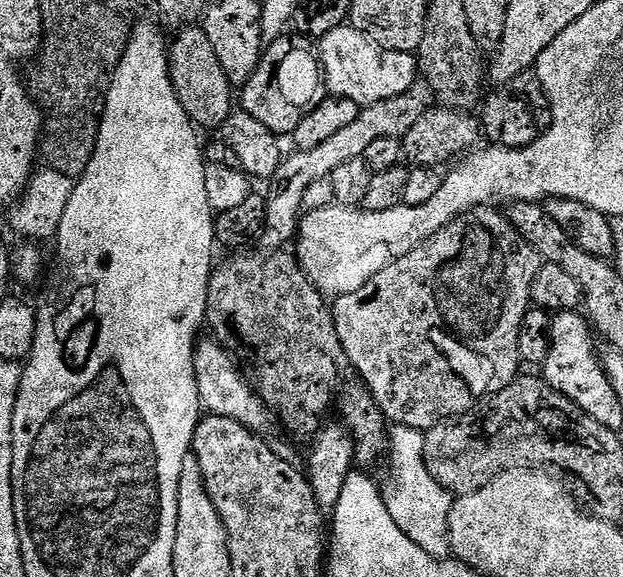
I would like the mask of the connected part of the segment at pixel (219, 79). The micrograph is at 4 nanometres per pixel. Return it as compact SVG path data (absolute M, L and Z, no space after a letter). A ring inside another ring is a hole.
M188 27L179 35L181 37L176 42L174 40L171 42L168 55L168 70L172 73L174 91L193 125L201 130L223 130L226 119L234 112L232 106L234 86L228 80L227 73L219 63L214 46L203 28Z

